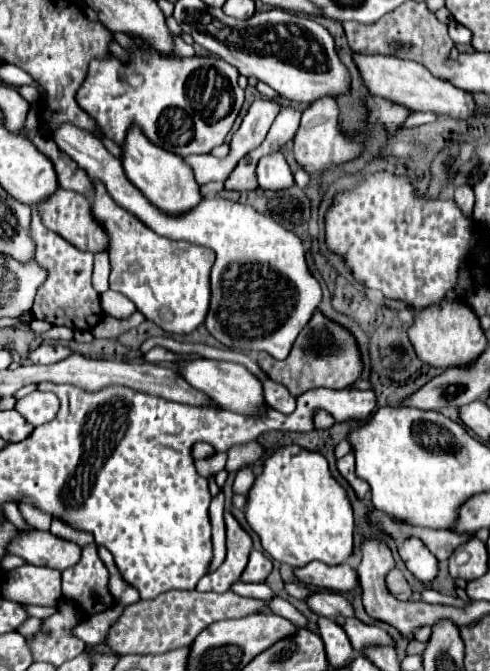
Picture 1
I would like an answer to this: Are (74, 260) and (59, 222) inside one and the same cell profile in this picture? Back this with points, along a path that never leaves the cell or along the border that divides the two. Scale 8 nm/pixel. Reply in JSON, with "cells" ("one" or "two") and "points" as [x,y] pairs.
{"cells":"two","points":[[35,211],[41,214],[47,229],[54,231],[57,235],[71,243],[71,245],[77,247],[77,249],[94,254]]}

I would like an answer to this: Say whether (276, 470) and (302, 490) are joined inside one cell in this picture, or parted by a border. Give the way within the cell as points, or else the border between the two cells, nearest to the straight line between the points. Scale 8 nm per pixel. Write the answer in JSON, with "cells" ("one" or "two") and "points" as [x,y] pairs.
{"cells":"one","points":[[287,485]]}

